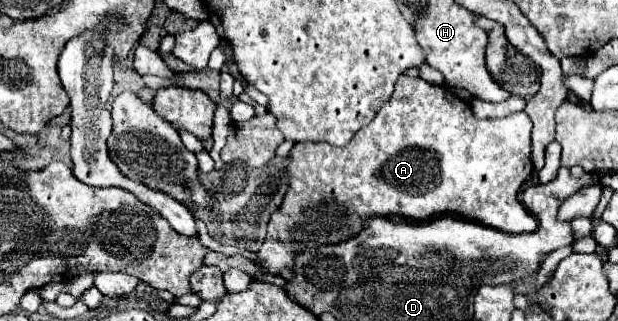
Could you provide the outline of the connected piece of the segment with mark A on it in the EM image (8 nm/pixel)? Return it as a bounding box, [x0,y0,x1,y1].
[258,76,538,274]

